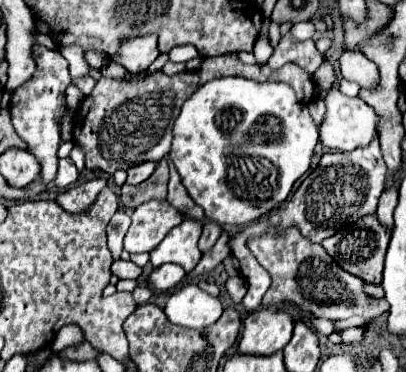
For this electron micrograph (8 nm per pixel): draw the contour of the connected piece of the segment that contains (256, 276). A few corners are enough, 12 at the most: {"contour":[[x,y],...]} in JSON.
{"contour":[[378,140],[326,152],[292,198],[230,240],[256,310],[270,274],[248,250],[268,228],[310,242],[376,212]]}

